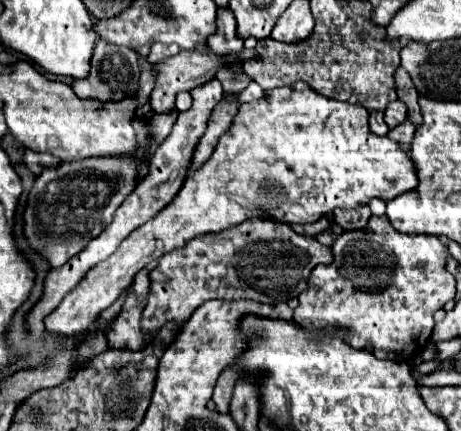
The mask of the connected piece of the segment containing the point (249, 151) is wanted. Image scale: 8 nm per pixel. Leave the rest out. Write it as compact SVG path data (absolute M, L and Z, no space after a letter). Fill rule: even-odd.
M295 82L291 86L281 86L265 92L263 98L245 102L239 106L239 112L231 128L219 138L211 158L197 170L189 172L183 188L177 196L149 222L133 230L121 246L107 260L93 266L83 280L71 290L61 304L47 314L45 328L47 332L71 332L79 334L89 328L89 324L109 308L127 286L131 286L135 274L147 266L151 260L157 260L163 252L181 248L187 240L219 232L231 226L231 210L239 212L239 218L253 214L253 210L265 212L273 220L291 224L291 222L315 222L321 216L327 216L335 208L355 208L367 204L371 198L379 196L383 200L393 200L395 196L413 190L419 180L413 166L413 160L399 148L397 142L387 136L377 136L369 130L369 112L361 104L339 102L323 94L315 94L307 82Z

